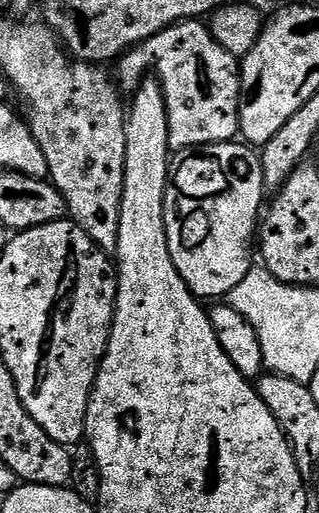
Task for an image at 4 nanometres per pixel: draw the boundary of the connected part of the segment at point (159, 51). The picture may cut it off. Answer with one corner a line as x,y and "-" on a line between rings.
184,20
181,24
172,24
167,30
163,30
159,34
152,36
146,44
138,44
136,48
128,53
128,60
137,78
144,77
148,73
145,72
148,68
157,67
155,76
156,79
161,81
161,89
165,94
165,101
167,102
170,149
180,150
182,148
198,148
204,144
224,144
232,141
238,135
241,126
241,119
239,118
239,110
241,109
241,66
238,57
233,56
227,50
223,50
223,46
219,46
219,42
215,42
215,38
209,33
208,23
199,20

